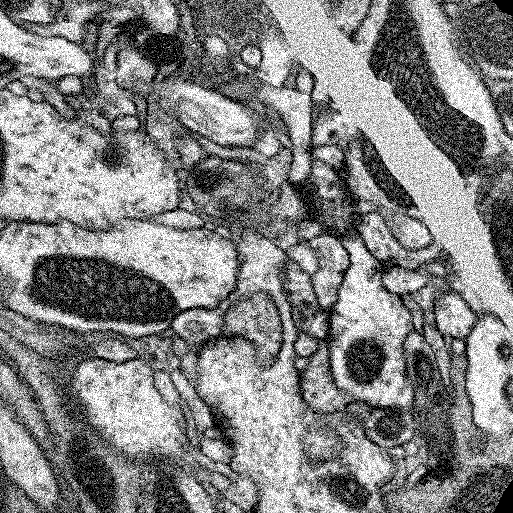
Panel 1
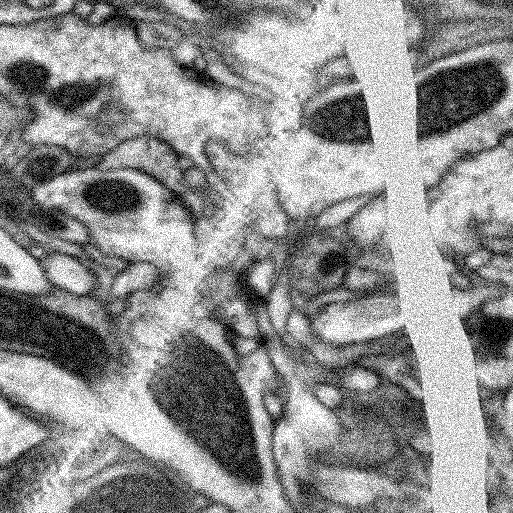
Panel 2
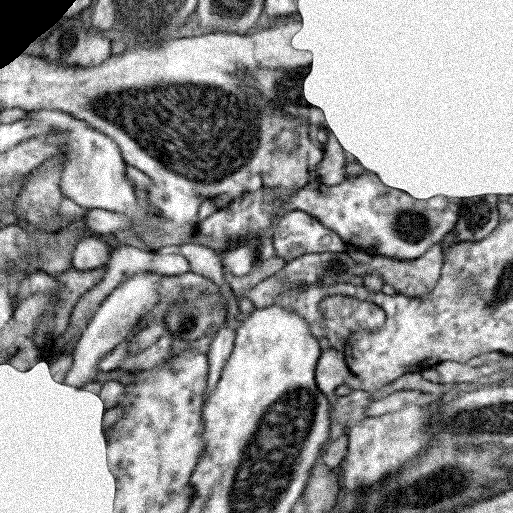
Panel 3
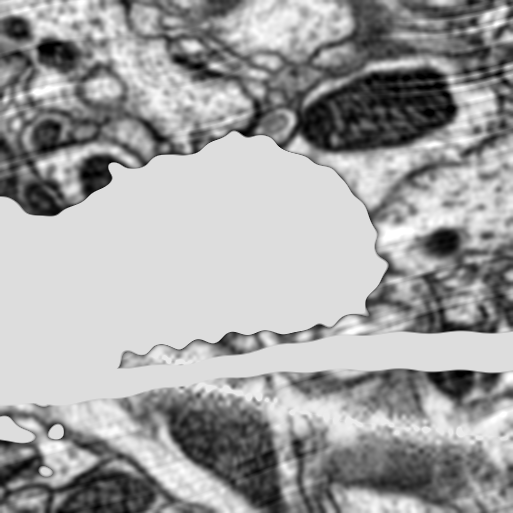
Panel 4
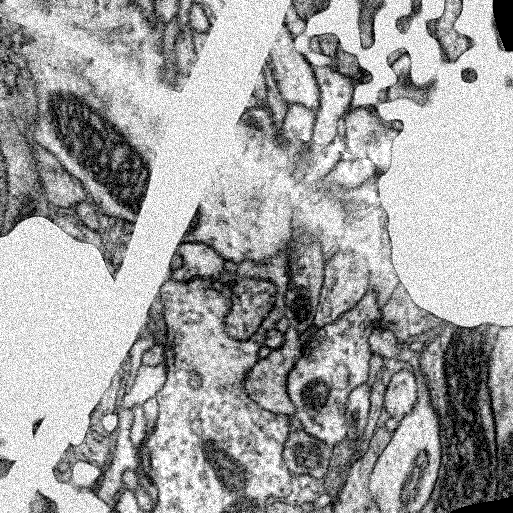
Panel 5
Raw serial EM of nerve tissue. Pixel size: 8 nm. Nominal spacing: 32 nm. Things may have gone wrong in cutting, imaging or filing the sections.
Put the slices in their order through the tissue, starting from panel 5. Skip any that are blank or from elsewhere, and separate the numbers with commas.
5, 3, 2, 1, 4

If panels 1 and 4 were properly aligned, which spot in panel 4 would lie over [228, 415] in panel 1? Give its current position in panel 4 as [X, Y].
[196, 78]

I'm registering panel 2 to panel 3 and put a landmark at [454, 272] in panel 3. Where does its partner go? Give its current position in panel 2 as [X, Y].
[108, 136]

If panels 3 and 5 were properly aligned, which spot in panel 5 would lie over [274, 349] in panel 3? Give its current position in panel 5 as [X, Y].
[246, 217]

